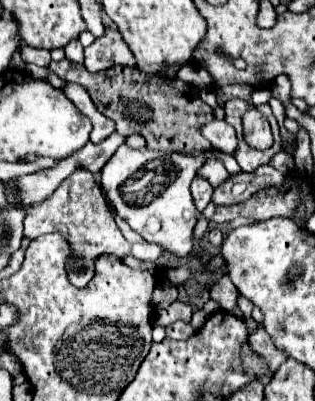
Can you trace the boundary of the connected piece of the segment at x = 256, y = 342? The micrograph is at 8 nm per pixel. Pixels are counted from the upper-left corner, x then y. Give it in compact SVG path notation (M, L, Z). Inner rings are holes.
M258 324L258 330L250 336L250 346L258 356L262 356L268 362L270 374L274 374L278 370L278 366L286 360L284 354L278 354L278 350L274 350L274 346L270 342L270 336L262 330L262 324Z

